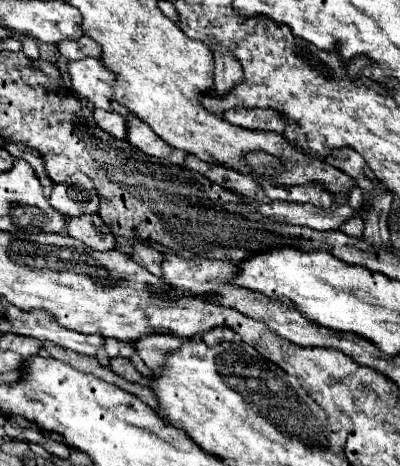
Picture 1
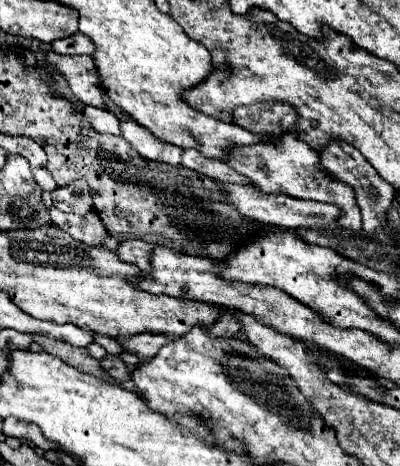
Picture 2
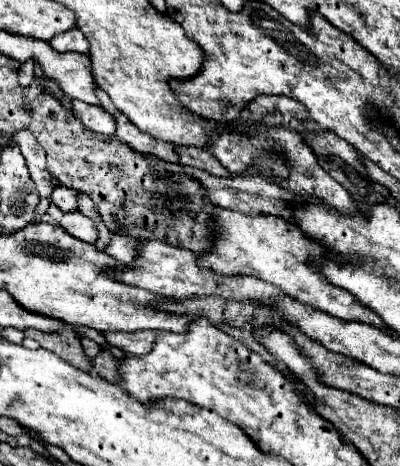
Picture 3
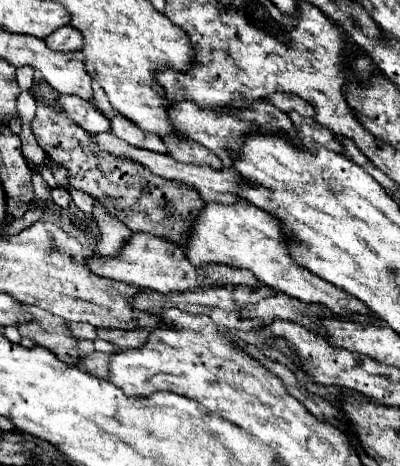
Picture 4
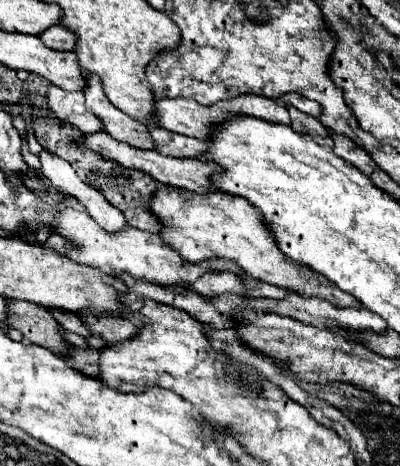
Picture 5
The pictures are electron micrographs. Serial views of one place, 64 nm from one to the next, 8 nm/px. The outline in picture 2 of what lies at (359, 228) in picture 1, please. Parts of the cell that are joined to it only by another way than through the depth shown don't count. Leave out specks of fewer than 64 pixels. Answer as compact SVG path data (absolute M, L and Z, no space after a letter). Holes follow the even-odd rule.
M282 132L278 136L268 136L262 142L254 144L254 148L230 148L224 162L238 174L250 178L252 184L264 188L266 192L284 192L294 198L318 200L334 204L342 210L338 220L344 230L359 232L362 229L362 218L358 204L354 200L354 190L348 184L340 184L320 166L318 154L306 144L300 142L292 132Z

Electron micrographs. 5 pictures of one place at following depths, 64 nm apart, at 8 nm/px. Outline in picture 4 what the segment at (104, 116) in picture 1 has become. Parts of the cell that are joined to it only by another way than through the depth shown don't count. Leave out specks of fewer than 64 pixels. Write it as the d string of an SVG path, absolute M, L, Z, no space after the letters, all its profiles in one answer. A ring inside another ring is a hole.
M60 94L58 96L58 110L64 112L68 118L76 120L76 124L80 128L84 128L90 134L98 134L98 132L108 132L108 120L104 118L102 112L96 112L96 108L92 108L92 104L88 104L88 100L80 98L80 96L70 96L70 94Z

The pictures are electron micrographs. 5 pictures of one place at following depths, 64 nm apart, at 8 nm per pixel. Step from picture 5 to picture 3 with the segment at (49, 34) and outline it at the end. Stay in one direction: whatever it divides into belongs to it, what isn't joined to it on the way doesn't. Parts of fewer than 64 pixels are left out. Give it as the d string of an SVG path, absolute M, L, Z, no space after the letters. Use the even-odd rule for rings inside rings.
M78 28L56 34L48 44L56 52L88 52L88 40L84 38L84 34Z

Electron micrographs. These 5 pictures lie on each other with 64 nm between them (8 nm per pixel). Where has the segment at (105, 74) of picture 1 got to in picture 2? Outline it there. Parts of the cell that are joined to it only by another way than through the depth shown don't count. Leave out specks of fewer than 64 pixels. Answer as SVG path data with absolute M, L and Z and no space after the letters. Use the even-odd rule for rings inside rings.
M46 52L46 64L50 64L66 78L72 94L80 102L104 108L104 100L100 96L102 84L98 80L98 72L90 56L60 56L56 52Z

